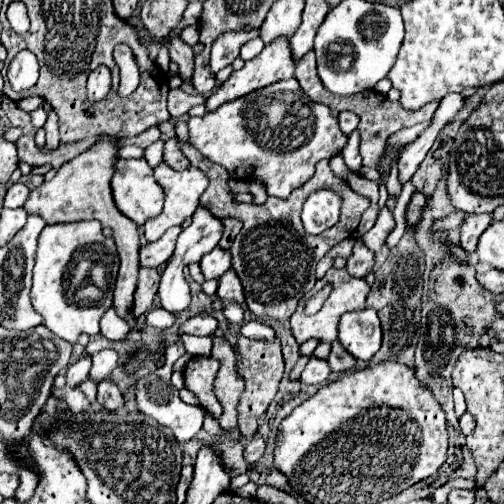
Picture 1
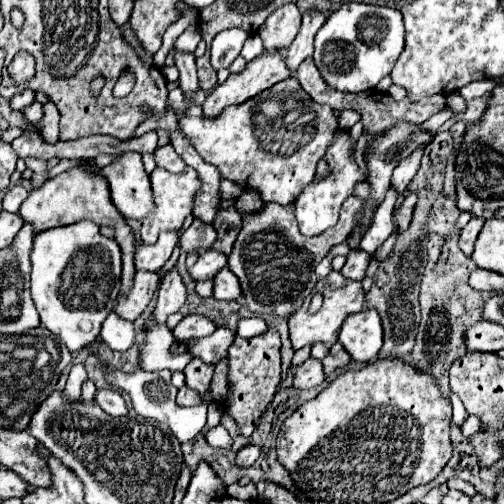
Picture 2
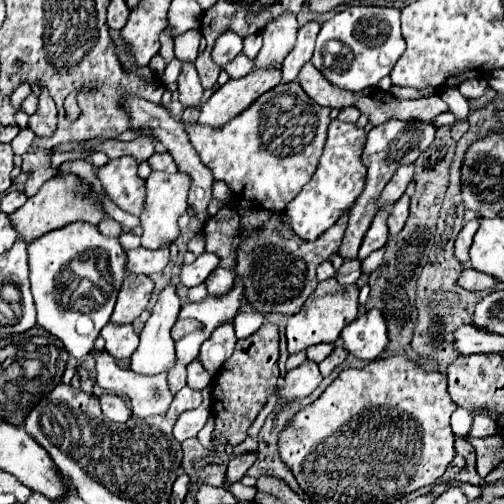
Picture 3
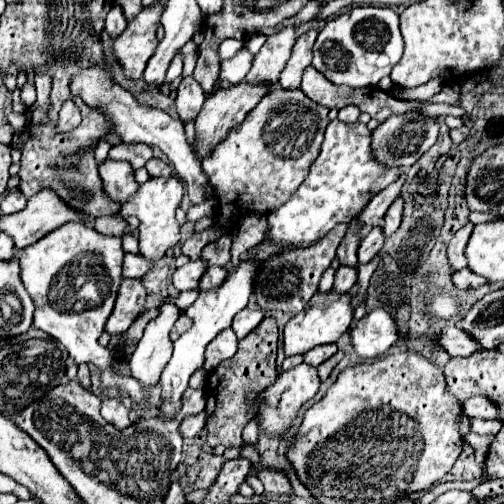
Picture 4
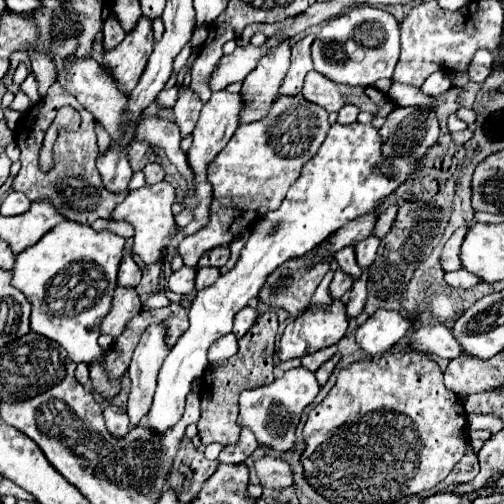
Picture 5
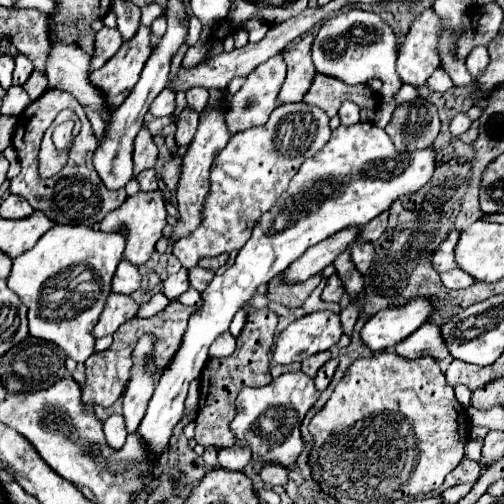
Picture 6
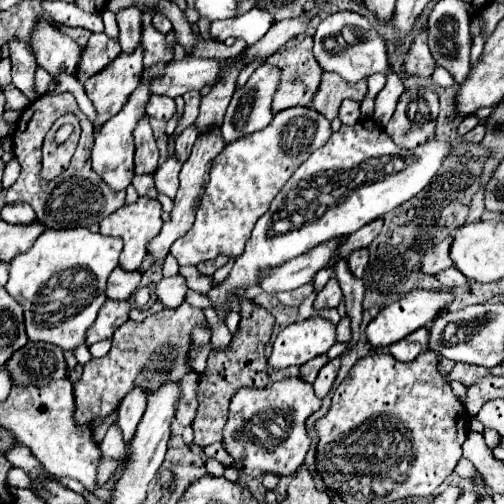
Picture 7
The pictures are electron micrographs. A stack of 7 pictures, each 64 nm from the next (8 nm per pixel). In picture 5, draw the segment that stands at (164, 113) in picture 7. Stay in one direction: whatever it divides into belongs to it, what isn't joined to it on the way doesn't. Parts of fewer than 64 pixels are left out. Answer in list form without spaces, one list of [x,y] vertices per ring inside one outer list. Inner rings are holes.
[[[174,86],[174,88],[162,90],[156,98],[156,104],[158,104],[160,110],[166,110],[166,108],[172,108],[176,104],[176,100],[178,100],[178,88]]]

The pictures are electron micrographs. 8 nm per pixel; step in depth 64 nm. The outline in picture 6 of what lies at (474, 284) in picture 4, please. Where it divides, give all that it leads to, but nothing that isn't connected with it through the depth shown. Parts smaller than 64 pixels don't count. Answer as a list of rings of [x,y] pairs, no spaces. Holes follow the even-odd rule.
[[[454,268],[452,272],[442,272],[440,278],[442,278],[442,284],[444,284],[446,288],[468,288],[468,286],[474,284],[474,282],[472,282],[472,276],[468,276],[468,274],[462,272],[460,268]]]

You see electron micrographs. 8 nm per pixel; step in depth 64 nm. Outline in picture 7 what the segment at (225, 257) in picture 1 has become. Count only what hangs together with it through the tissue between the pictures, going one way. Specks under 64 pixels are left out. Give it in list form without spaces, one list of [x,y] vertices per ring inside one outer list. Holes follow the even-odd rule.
[[[180,274],[170,276],[170,278],[162,278],[162,280],[156,284],[156,288],[154,288],[156,300],[158,300],[166,310],[178,308],[178,306],[186,300],[186,292],[188,292],[186,280],[184,280]]]

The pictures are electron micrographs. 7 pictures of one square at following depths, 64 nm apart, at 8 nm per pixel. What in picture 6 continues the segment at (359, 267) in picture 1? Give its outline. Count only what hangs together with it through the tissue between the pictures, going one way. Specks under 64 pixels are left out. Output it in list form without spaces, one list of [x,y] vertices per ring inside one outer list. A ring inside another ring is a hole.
[[[332,274],[326,282],[326,288],[322,290],[322,300],[324,302],[340,302],[342,296],[344,296],[344,286],[340,284],[340,278],[336,274]]]

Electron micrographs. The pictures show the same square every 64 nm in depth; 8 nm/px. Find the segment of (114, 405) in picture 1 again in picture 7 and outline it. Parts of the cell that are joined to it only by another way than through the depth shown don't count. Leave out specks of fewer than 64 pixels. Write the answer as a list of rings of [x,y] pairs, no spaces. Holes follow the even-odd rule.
[[[114,424],[108,428],[104,440],[100,442],[100,454],[102,456],[100,456],[96,480],[102,486],[102,484],[106,484],[114,476],[116,468],[120,466],[120,462],[126,456],[126,444],[122,440],[122,432]]]

